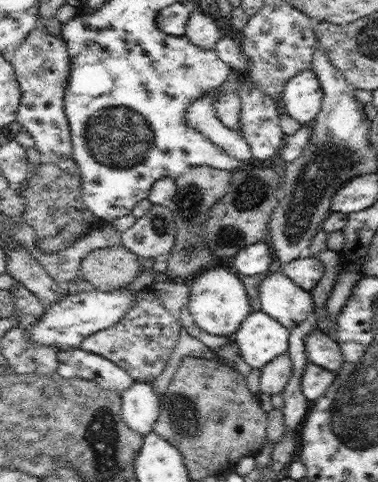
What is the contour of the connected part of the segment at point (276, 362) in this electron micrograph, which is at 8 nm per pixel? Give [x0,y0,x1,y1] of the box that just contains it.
[259,353,292,395]

